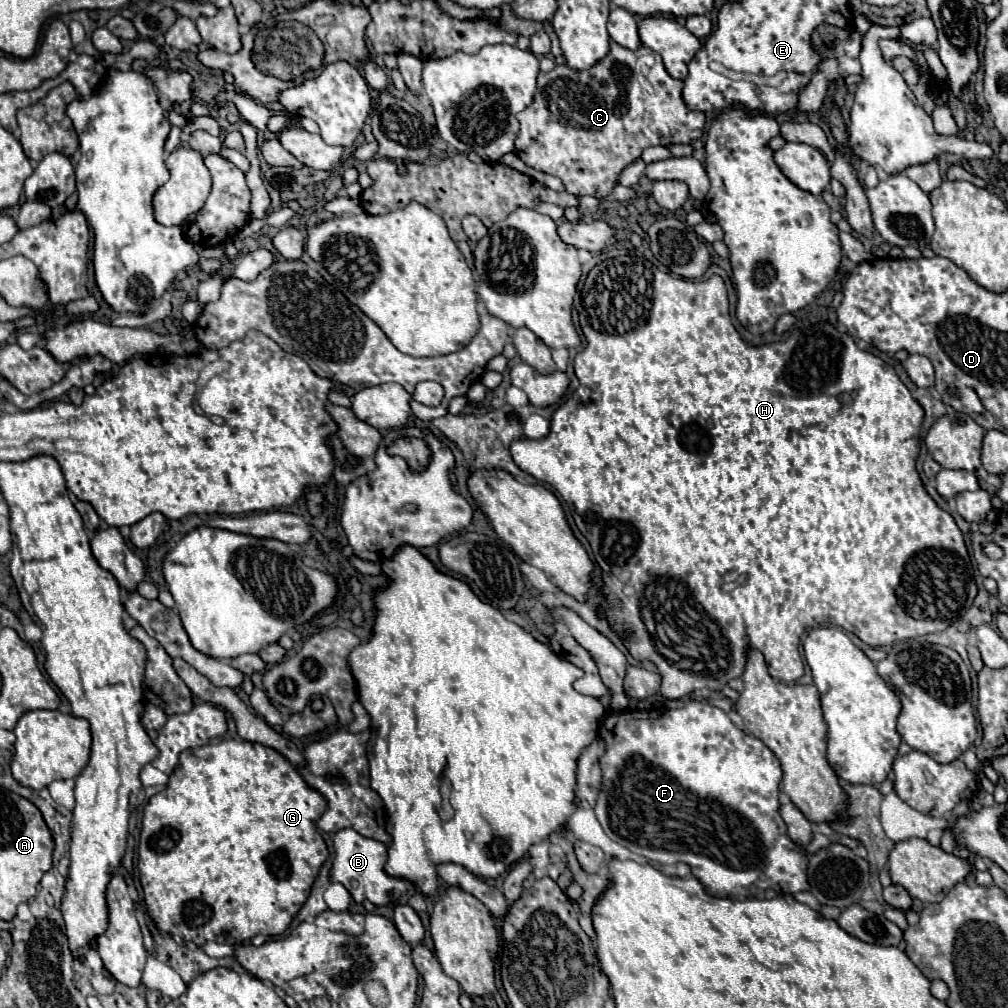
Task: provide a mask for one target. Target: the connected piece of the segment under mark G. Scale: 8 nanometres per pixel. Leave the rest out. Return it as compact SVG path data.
M221 740L217 744L205 744L199 748L185 750L181 754L179 766L169 776L167 786L155 796L151 796L143 810L143 828L141 828L141 840L139 840L137 868L141 874L145 902L149 906L149 914L153 916L157 928L173 936L179 936L181 940L191 940L197 946L209 940L217 944L235 946L245 940L251 940L257 934L263 934L263 936L283 934L287 926L291 924L291 920L295 918L295 914L299 912L299 908L303 906L303 902L307 900L311 884L315 882L319 868L327 860L327 854L329 854L327 844L315 826L315 822L323 816L325 810L327 810L327 800L303 780L303 776L297 772L295 766L289 764L285 756L281 756L273 748L251 744L247 740Z

